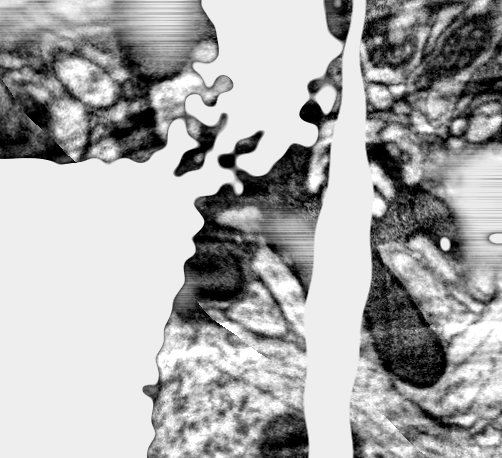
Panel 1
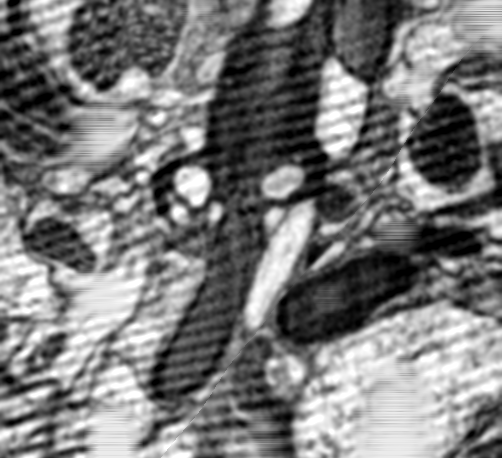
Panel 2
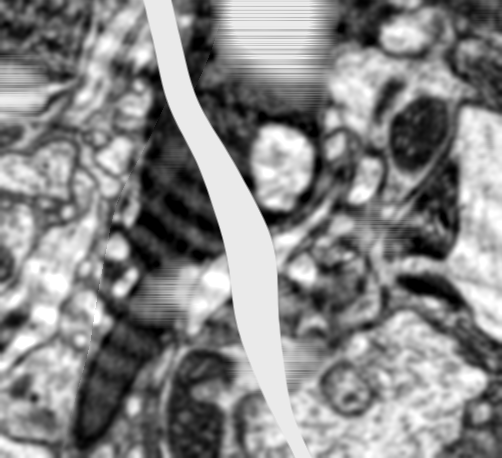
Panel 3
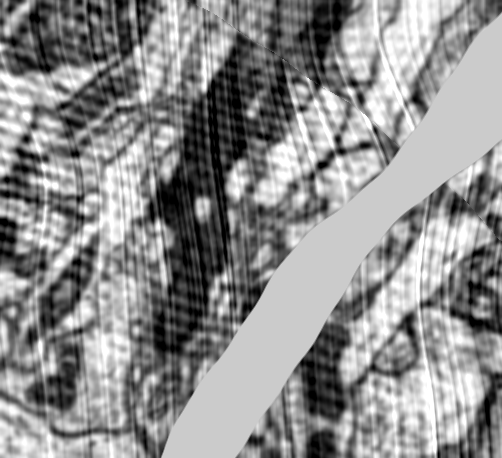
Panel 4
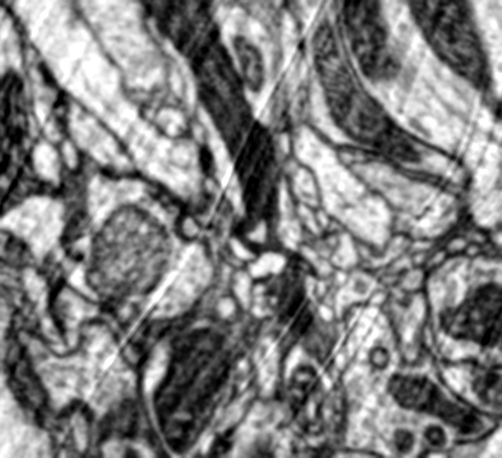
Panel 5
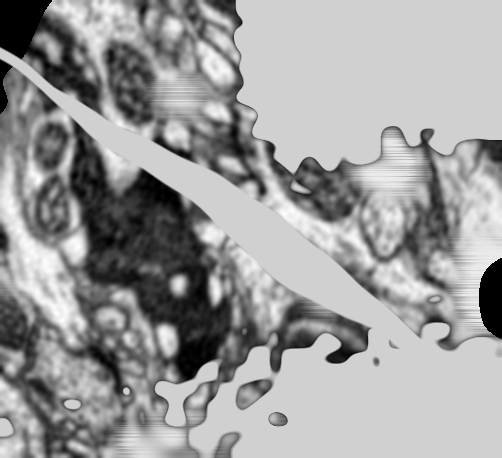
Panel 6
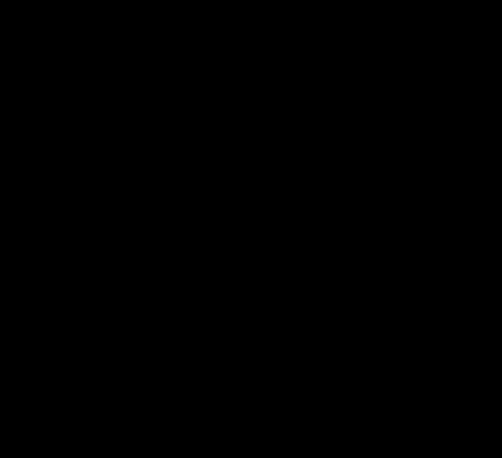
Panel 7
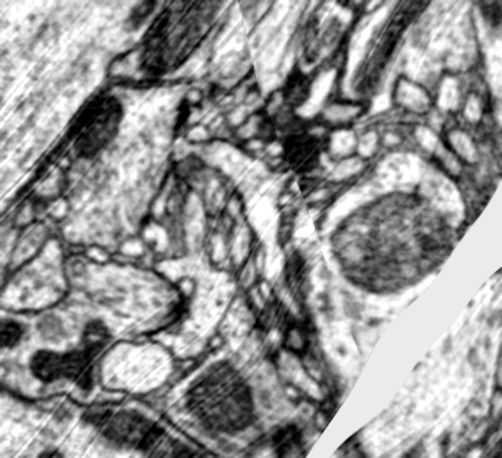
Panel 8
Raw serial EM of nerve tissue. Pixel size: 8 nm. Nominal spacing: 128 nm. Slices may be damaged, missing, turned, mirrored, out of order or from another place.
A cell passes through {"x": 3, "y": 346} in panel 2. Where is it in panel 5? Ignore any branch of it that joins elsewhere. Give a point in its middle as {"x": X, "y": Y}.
{"x": 495, "y": 393}

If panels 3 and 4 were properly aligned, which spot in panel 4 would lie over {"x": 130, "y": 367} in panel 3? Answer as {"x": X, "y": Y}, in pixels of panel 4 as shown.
{"x": 193, "y": 317}

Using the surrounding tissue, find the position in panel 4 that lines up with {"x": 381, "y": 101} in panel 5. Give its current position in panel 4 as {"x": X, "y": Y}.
{"x": 92, "y": 55}

